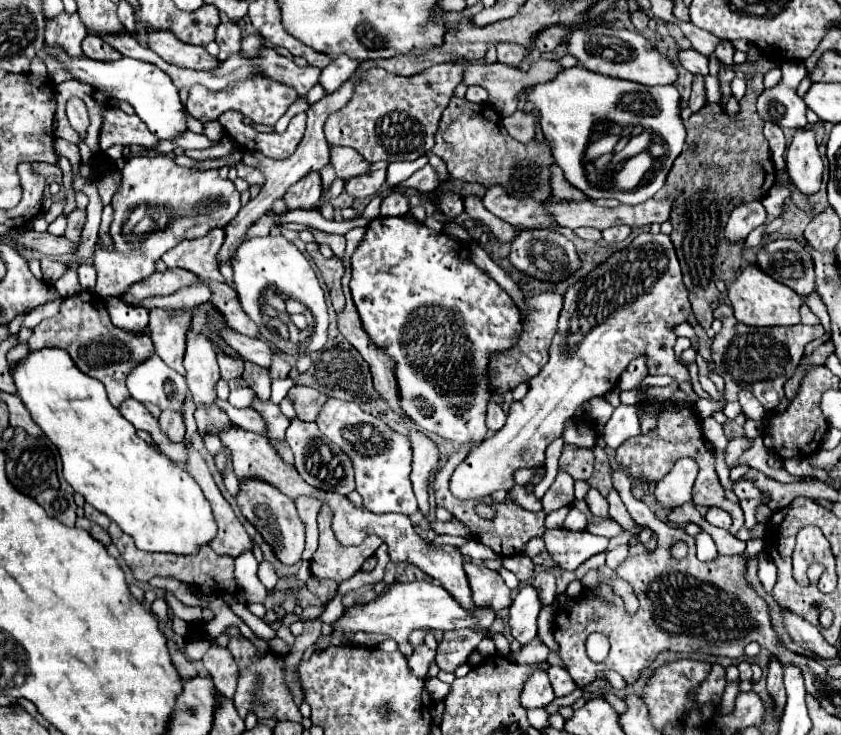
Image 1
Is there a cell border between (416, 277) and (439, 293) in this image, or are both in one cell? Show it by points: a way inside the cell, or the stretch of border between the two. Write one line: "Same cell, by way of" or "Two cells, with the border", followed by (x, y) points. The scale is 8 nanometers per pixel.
Same cell, by way of (429, 282)

